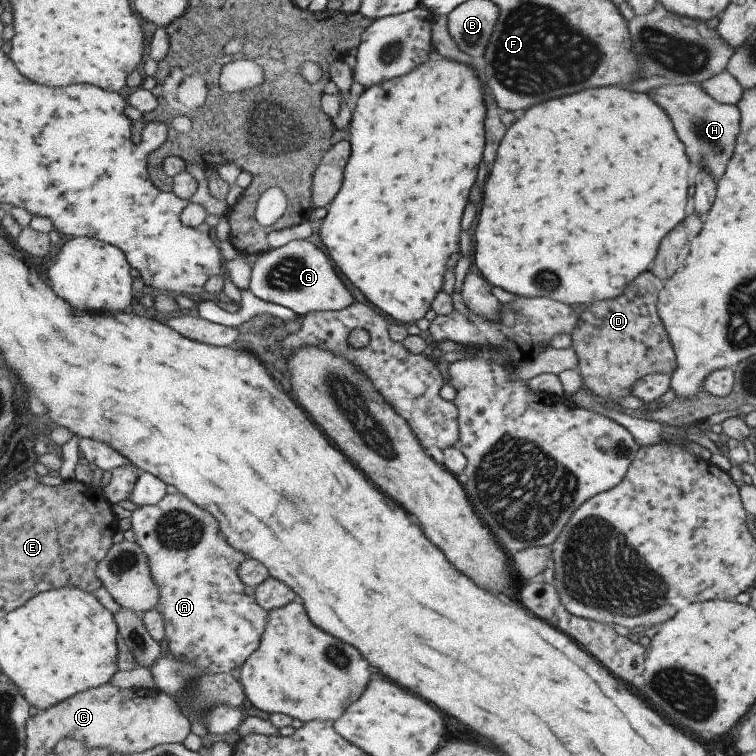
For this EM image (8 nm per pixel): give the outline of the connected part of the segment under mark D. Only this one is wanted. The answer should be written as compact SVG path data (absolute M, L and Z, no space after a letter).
M651 271L641 272L632 283L628 284L626 292L621 296L591 303L580 313L581 320L571 335L571 346L577 352L580 364L578 371L583 375L586 388L607 402L617 402L633 394L634 387L645 375L655 373L670 375L675 370L676 355L655 308L657 294L663 286L663 281Z

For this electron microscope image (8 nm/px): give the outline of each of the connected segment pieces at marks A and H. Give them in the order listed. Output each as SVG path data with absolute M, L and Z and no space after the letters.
M179 492L176 494L167 493L167 496L165 496L159 504L139 507L133 512L131 523L131 528L137 537L136 542L141 545L143 552L149 556L149 570L151 570L155 582L157 582L159 588L161 588L161 598L156 609L159 614L163 614L163 620L165 620L165 642L167 642L167 646L169 647L169 653L173 654L175 658L189 660L189 662L197 664L199 668L207 670L208 673L229 674L233 668L241 668L249 656L260 647L265 629L267 628L267 624L269 624L269 612L259 604L255 596L252 597L245 594L246 584L241 580L240 566L241 563L244 563L248 559L247 556L245 556L243 552L239 552L239 550L235 550L235 548L225 540L225 536L221 534L219 522L217 522L217 518L215 518L213 514L209 514L209 512L203 510L203 508L199 508L195 502L191 502L187 496L183 496L183 494L179 494Z
M695 83L658 86L647 94L668 114L676 135L681 144L685 145L689 160L693 162L695 169L707 170L716 181L731 158L739 132L740 112L736 105L715 102Z

